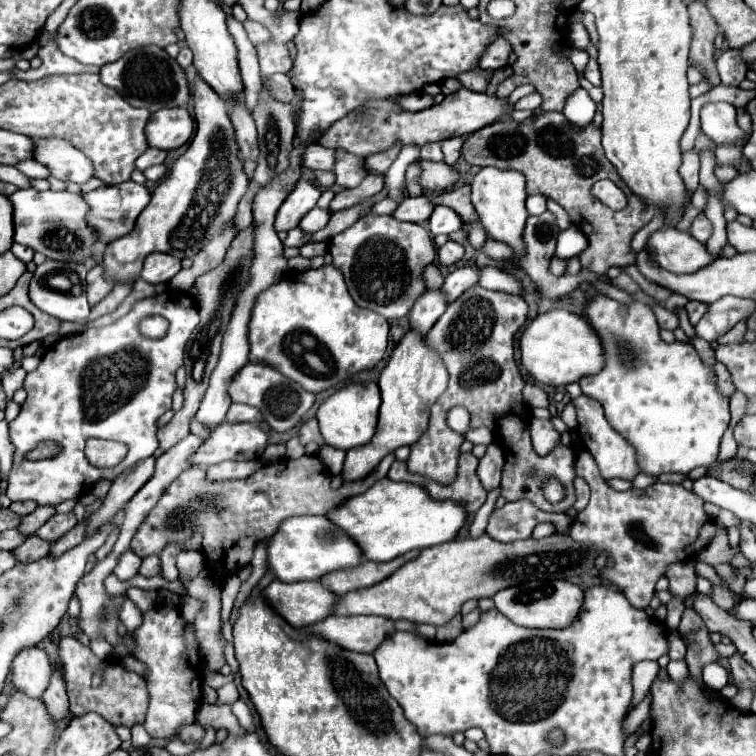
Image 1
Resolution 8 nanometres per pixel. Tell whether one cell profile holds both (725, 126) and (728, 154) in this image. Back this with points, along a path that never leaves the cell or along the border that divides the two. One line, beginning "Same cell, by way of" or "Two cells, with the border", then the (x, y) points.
Two cells, with the border (717, 145), (723, 145), (723, 143), (735, 143), (737, 141), (741, 141), (743, 143)

